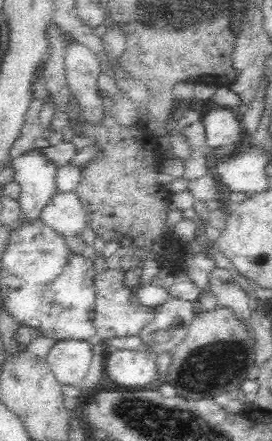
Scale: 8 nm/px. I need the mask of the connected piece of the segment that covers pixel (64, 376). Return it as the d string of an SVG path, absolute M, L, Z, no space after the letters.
M56 340L46 361L61 386L80 386L93 356L88 340Z

